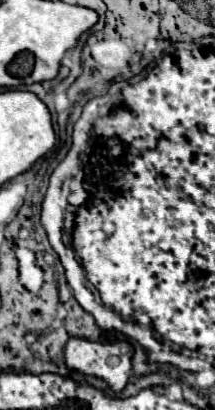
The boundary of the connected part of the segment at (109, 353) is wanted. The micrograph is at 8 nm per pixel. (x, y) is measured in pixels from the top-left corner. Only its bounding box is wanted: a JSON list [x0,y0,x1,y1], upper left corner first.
[65,338,135,392]

